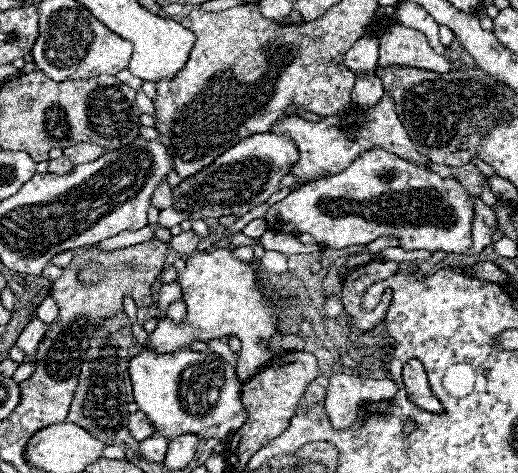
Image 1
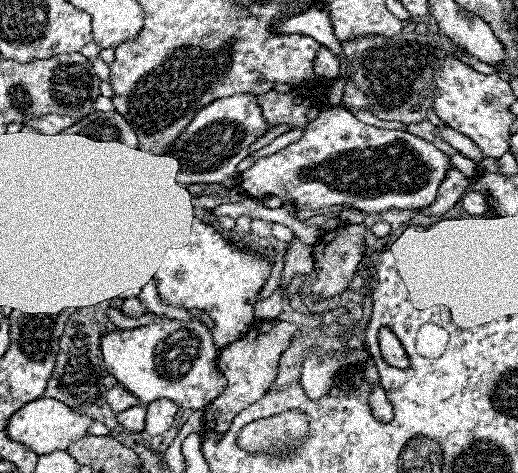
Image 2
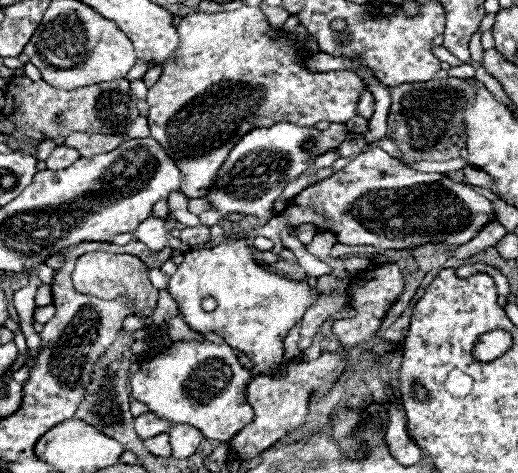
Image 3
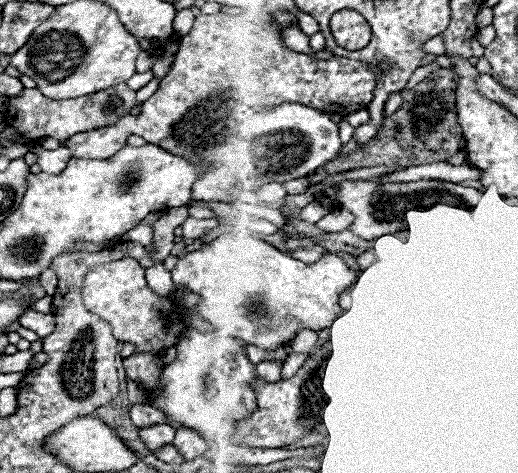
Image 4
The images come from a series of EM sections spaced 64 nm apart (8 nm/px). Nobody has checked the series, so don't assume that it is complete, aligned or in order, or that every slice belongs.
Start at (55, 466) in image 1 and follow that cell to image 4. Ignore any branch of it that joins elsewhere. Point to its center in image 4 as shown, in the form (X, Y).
(88, 445)

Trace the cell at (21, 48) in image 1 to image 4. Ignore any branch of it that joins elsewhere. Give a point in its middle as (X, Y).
(20, 18)

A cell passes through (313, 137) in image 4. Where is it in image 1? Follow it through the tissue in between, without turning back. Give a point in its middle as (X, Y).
(242, 178)

